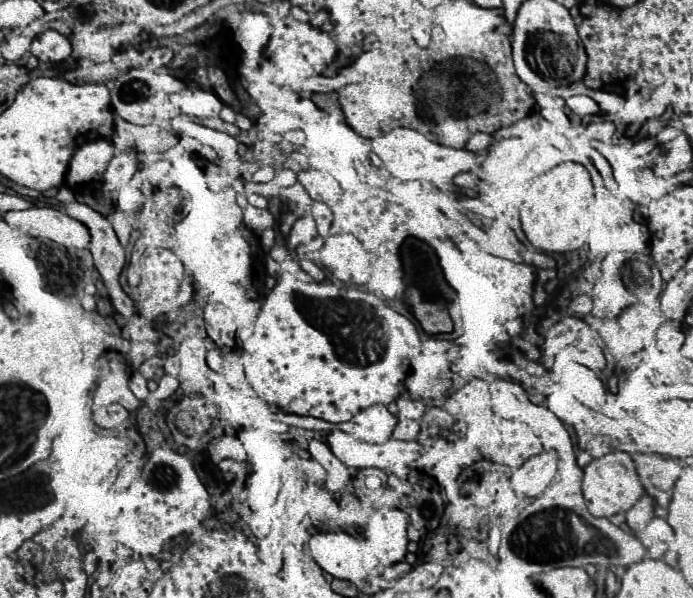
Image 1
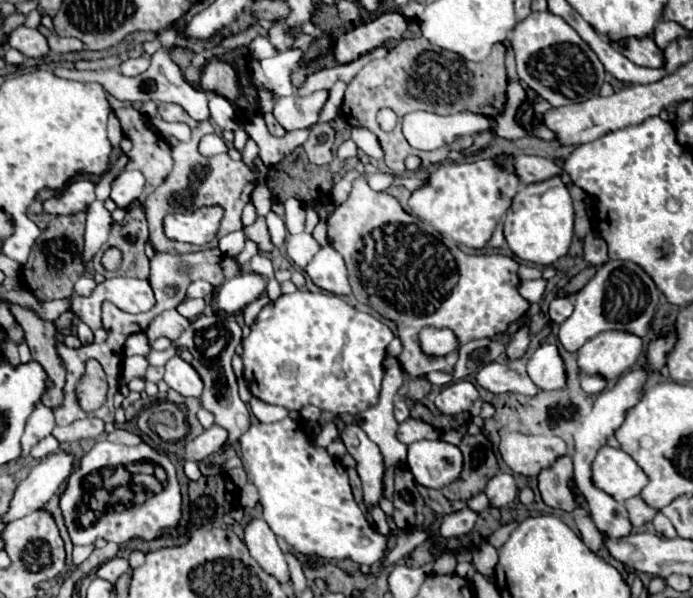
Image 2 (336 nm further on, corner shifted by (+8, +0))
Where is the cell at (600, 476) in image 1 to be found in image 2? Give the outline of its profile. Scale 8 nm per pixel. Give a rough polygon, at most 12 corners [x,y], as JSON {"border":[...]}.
{"border":[[602,446],[592,482],[614,500],[642,492],[648,478],[630,454]]}

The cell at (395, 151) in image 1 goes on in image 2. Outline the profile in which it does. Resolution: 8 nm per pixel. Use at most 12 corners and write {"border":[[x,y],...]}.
{"border":[[518,154],[512,170],[522,184],[542,182],[562,170],[548,158]]}

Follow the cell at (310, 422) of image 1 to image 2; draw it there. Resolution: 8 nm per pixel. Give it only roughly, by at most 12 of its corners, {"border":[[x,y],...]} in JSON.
{"border":[[358,424],[340,438],[364,490],[364,506],[382,500],[384,456]]}

